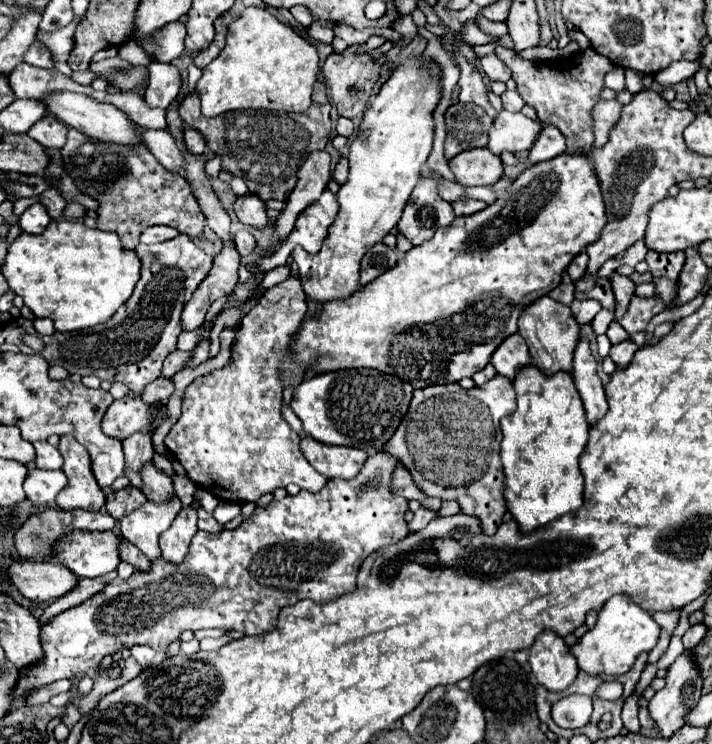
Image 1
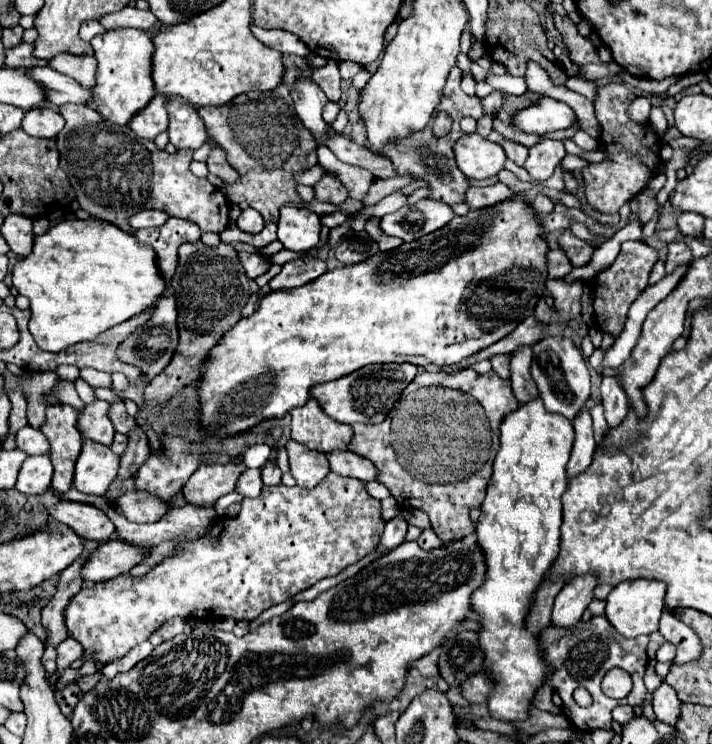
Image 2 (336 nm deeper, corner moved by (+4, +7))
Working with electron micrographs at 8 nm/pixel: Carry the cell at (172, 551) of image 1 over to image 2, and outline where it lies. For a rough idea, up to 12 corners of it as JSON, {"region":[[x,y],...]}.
{"region":[[200,465],[184,485],[188,503],[212,505],[234,491],[246,465]]}

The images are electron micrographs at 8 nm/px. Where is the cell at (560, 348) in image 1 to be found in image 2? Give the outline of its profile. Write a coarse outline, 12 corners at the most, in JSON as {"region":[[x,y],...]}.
{"region":[[566,337],[532,345],[548,411],[574,419],[590,397],[584,355]]}

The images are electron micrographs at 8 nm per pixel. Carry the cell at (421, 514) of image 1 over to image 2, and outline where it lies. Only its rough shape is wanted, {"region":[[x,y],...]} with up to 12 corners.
{"region":[[396,515],[380,537],[384,549],[396,549],[404,541],[408,523]]}

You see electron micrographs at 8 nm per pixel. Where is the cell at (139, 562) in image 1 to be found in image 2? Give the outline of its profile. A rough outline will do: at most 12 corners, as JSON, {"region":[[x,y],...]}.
{"region":[[58,501],[48,515],[82,539],[108,541],[112,521],[86,503]]}

